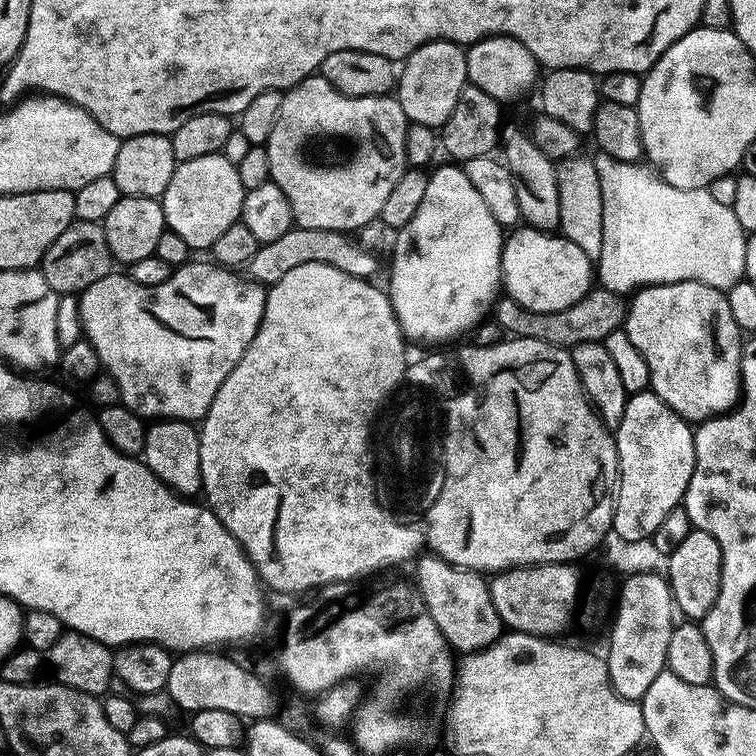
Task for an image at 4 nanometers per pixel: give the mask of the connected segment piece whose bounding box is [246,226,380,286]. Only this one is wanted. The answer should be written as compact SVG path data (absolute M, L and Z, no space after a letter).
M294 226L286 234L282 234L282 238L274 238L274 242L260 245L258 254L254 254L254 258L250 258L246 265L246 276L261 286L270 286L278 282L278 278L286 278L290 270L306 266L306 262L322 262L328 268L342 270L360 280L372 278L380 268L375 254L370 249L355 244L345 233Z

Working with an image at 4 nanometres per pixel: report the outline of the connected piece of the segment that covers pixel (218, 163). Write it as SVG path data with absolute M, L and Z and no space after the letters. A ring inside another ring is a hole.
M215 152L206 154L206 158L179 161L174 178L170 178L170 186L166 186L162 197L164 223L171 232L178 234L178 238L188 243L189 249L211 250L225 230L238 223L244 194L236 166L223 154Z

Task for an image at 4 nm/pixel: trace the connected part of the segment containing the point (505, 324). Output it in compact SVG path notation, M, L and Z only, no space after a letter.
M603 286L593 287L574 306L557 312L535 312L504 294L495 301L494 321L501 333L512 338L534 338L550 346L571 350L582 342L603 342L612 332L621 331L626 315L626 304L621 293Z

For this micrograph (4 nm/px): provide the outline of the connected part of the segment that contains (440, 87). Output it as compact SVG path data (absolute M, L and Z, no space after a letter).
M431 40L429 44L415 48L403 61L394 96L411 123L440 130L450 118L454 105L458 103L458 94L462 94L467 83L465 49L453 40Z

